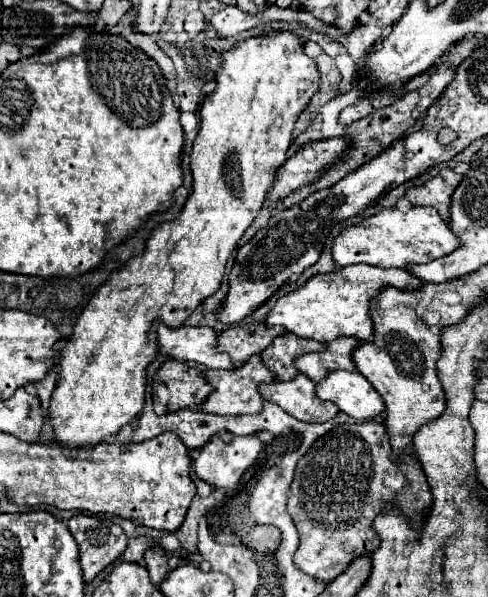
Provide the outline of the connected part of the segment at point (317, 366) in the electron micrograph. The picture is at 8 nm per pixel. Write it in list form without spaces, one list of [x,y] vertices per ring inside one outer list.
[[[353,337],[333,339],[331,343],[327,343],[327,347],[323,351],[307,353],[307,355],[301,355],[299,359],[295,359],[295,367],[297,367],[297,371],[311,377],[315,383],[331,371],[337,371],[337,369],[351,371],[351,369],[355,369],[351,351],[357,347],[357,343],[359,341],[355,341]]]

